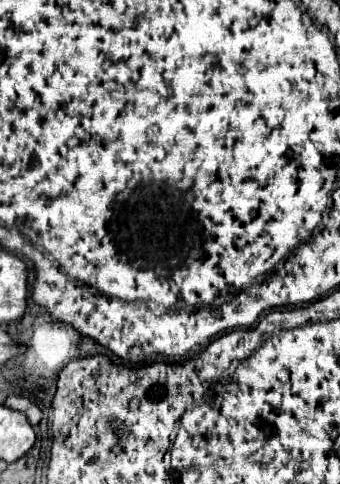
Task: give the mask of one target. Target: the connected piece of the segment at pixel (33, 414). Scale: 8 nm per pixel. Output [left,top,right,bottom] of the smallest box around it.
[4,395,42,427]

